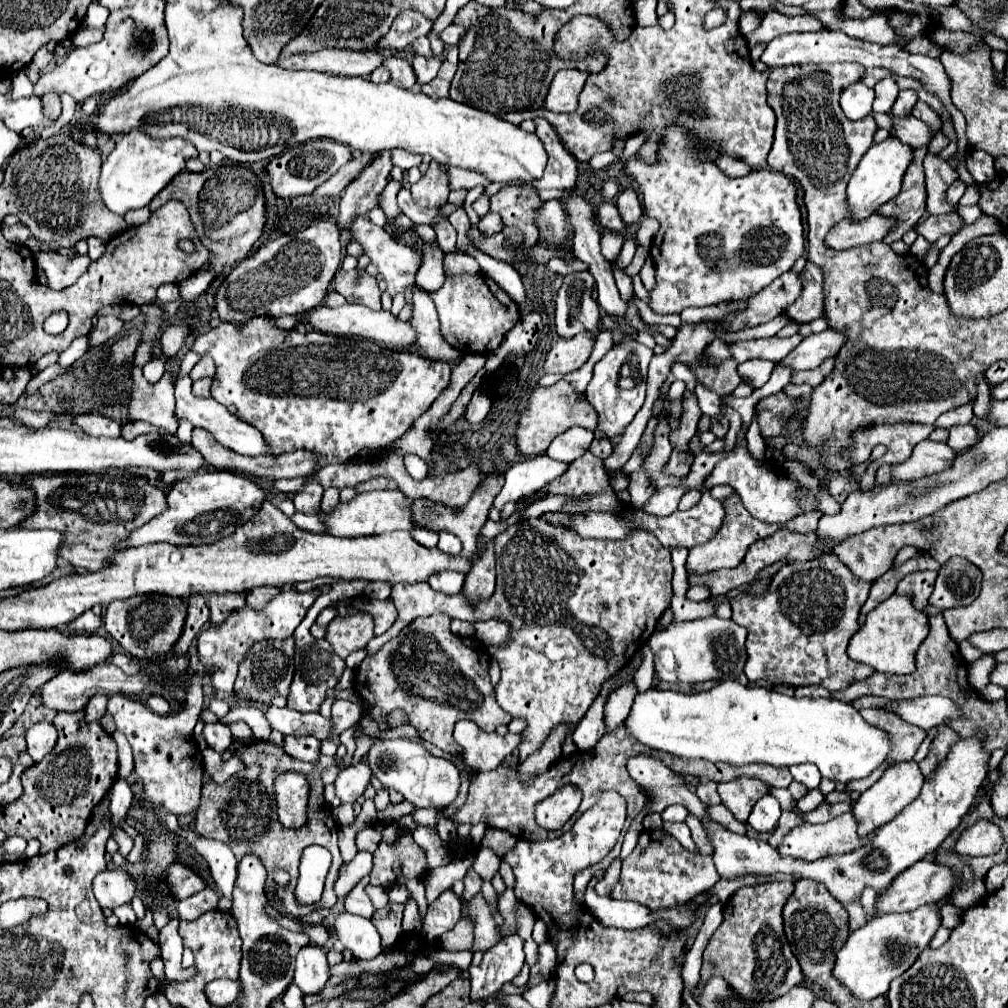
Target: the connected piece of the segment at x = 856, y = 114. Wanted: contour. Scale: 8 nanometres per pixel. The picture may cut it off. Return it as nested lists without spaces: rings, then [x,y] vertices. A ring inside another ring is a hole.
[[[857,82],[849,88],[845,88],[845,92],[841,94],[841,108],[843,108],[845,116],[859,120],[871,112],[873,98],[875,98],[873,88],[867,88],[863,82]]]

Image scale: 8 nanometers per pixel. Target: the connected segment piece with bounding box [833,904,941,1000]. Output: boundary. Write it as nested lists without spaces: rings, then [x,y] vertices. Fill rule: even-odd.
[[[925,904],[913,912],[891,912],[891,914],[879,914],[875,918],[871,918],[863,928],[859,928],[857,932],[849,934],[849,940],[845,942],[845,946],[837,952],[837,960],[835,960],[835,978],[841,980],[855,996],[863,998],[863,1000],[871,1000],[875,996],[881,996],[885,992],[889,992],[889,984],[893,978],[901,976],[915,960],[917,954],[921,950],[925,950],[933,938],[933,934],[937,932],[937,928],[941,926],[941,912],[937,904]]]

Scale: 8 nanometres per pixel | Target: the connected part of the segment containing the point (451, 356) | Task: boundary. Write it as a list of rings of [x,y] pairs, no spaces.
[[[420,286],[413,290],[413,306],[415,308],[413,308],[411,322],[417,324],[417,332],[419,332],[417,344],[425,352],[425,358],[445,360],[445,362],[453,362],[455,358],[459,358],[461,352],[457,352],[441,338],[435,305],[429,293]]]

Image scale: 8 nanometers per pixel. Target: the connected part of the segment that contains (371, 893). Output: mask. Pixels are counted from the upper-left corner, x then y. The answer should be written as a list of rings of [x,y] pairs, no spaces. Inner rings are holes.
[[[367,884],[367,886],[365,886],[365,892],[367,892],[367,896],[371,898],[375,910],[381,910],[381,908],[387,904],[387,890],[385,890],[385,888],[377,888],[377,886]]]

